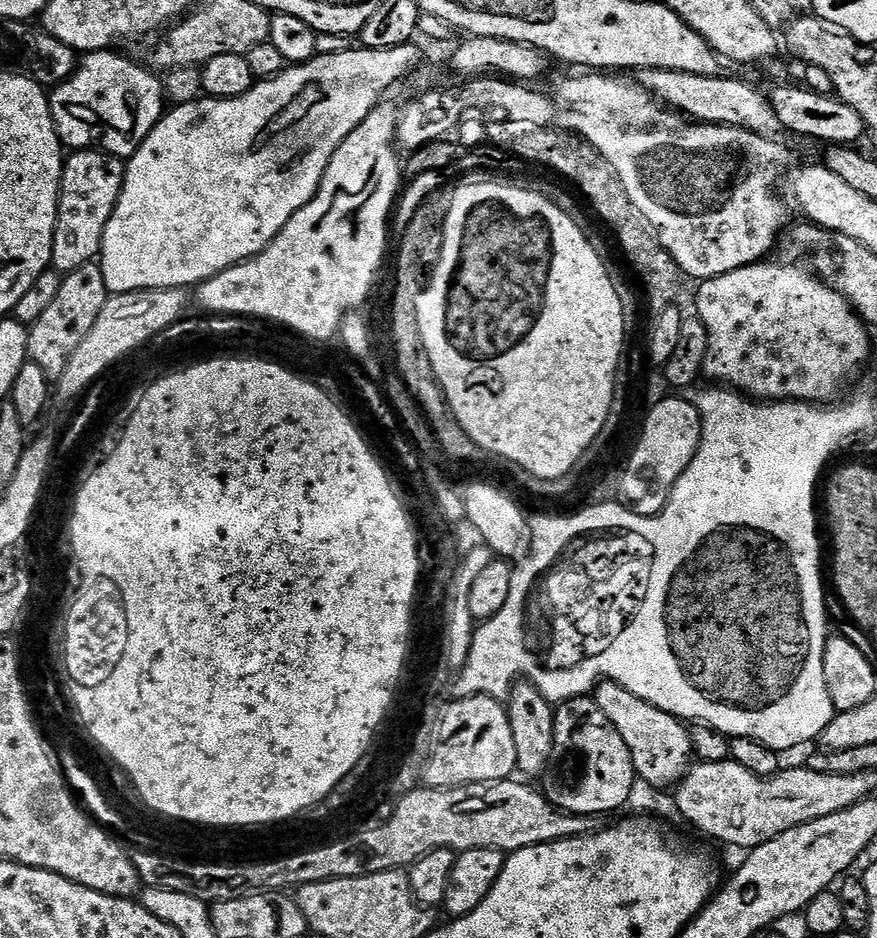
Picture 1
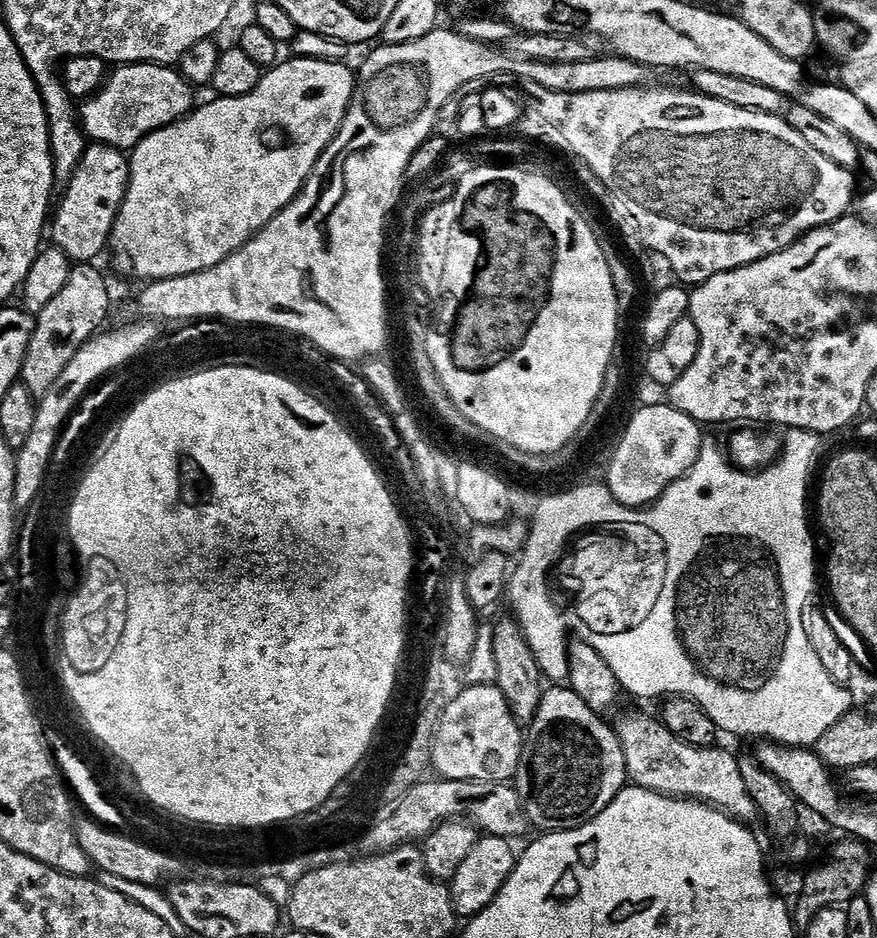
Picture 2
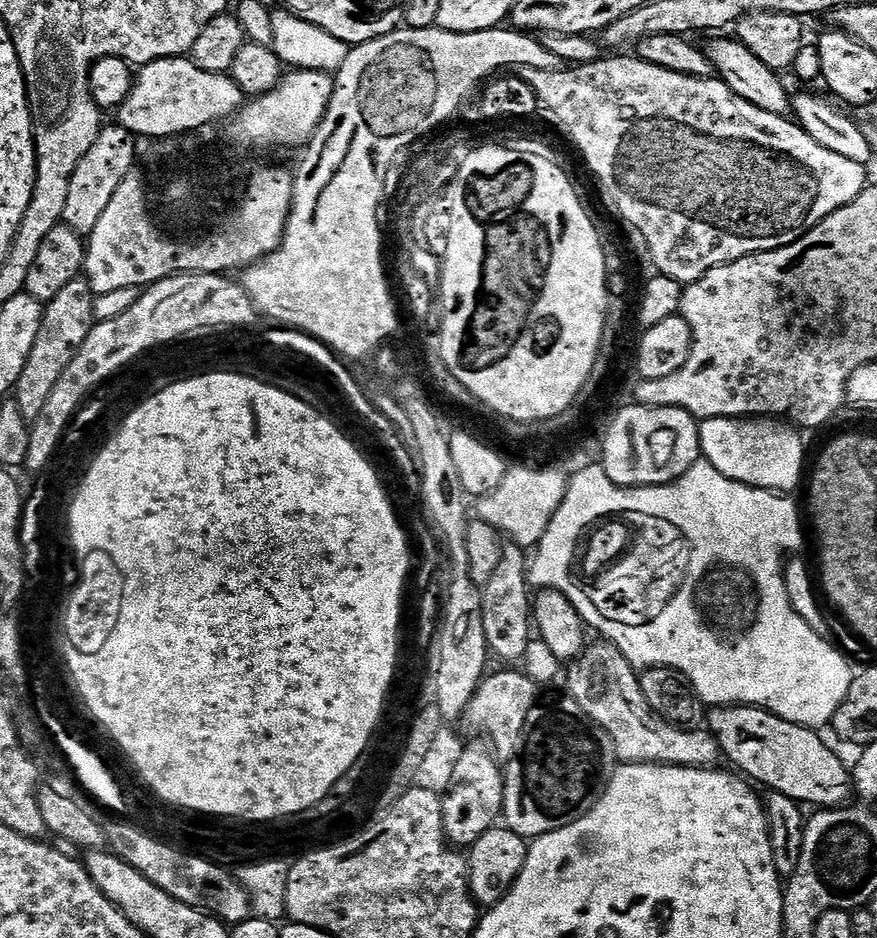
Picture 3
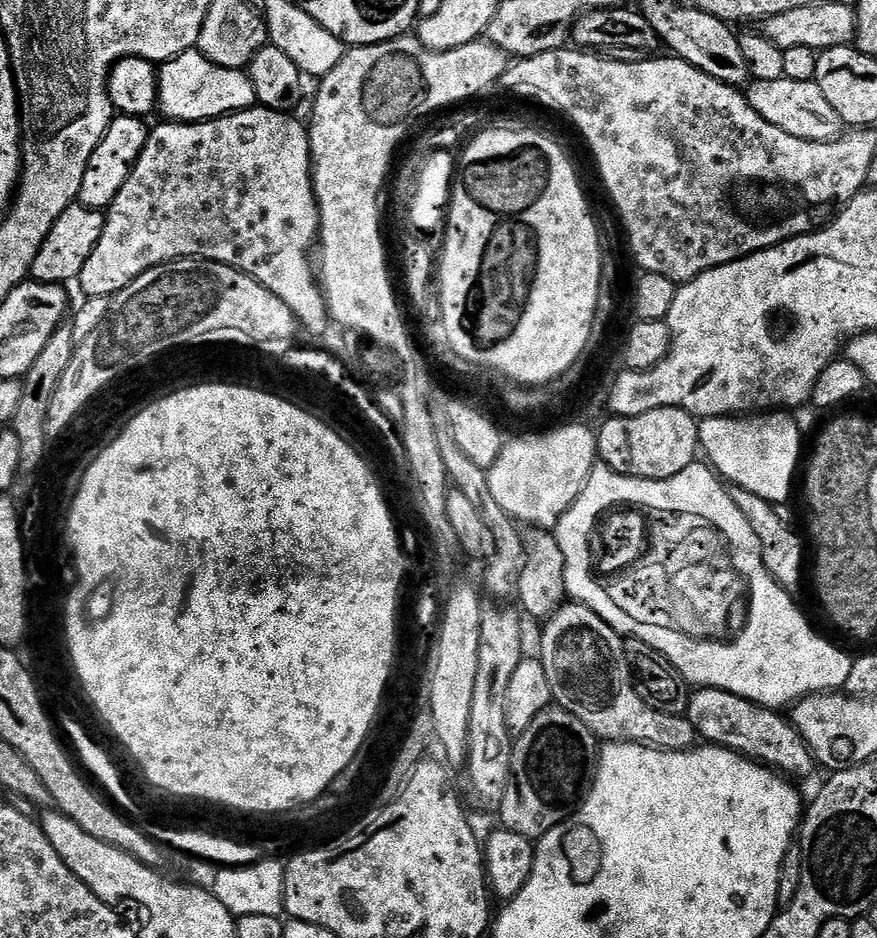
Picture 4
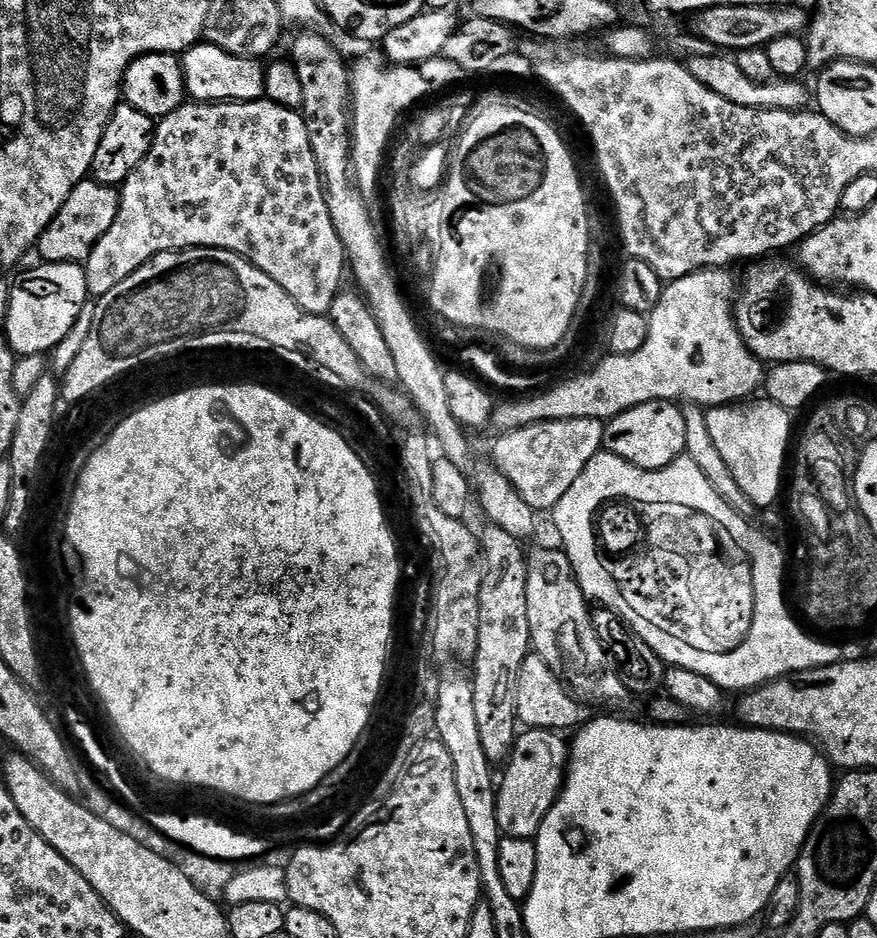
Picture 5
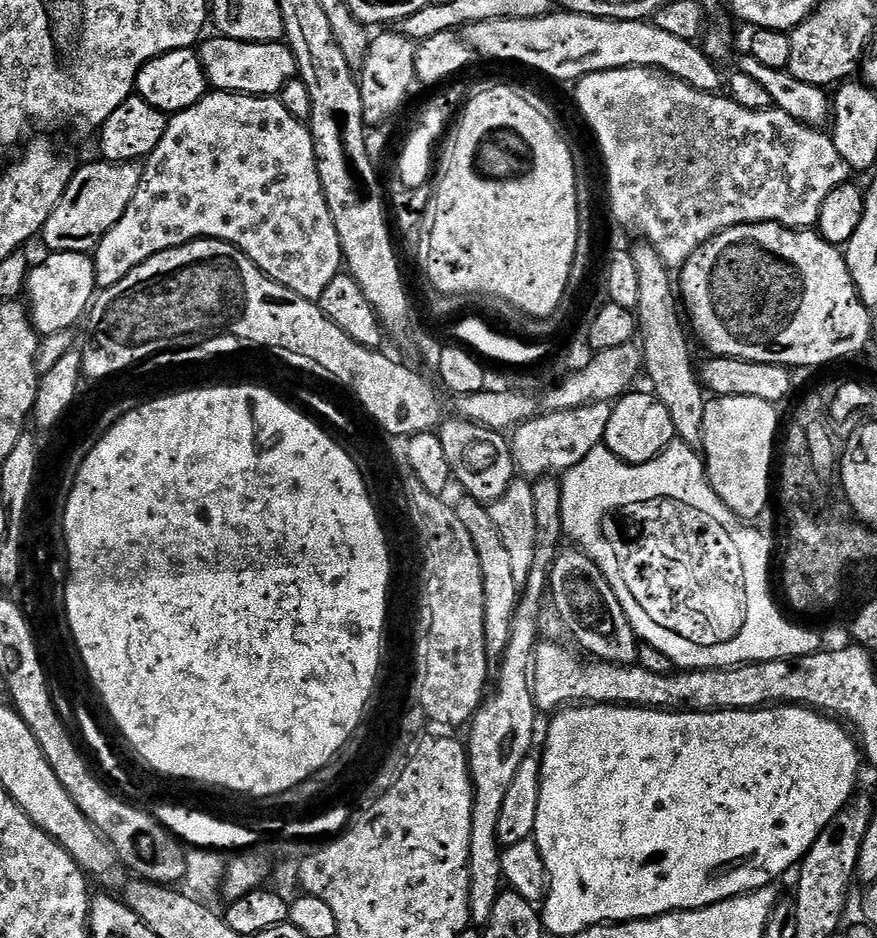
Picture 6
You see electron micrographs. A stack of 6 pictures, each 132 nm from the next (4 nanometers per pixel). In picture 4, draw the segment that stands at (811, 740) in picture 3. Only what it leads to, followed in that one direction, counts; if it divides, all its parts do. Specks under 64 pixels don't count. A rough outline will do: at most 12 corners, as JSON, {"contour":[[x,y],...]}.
{"contour":[[721,688],[686,713],[701,741],[788,778],[812,751],[791,719]]}

